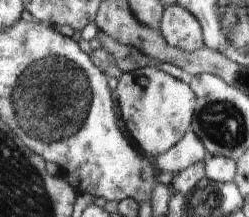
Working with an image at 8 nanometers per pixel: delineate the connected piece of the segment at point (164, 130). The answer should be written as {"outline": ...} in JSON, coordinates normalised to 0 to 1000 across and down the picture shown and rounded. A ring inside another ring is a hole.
{"outline":[[[622,304],[494,332],[474,364],[466,429],[502,585],[594,733],[618,737],[635,714],[679,696],[767,585],[787,438],[763,387]]]}

